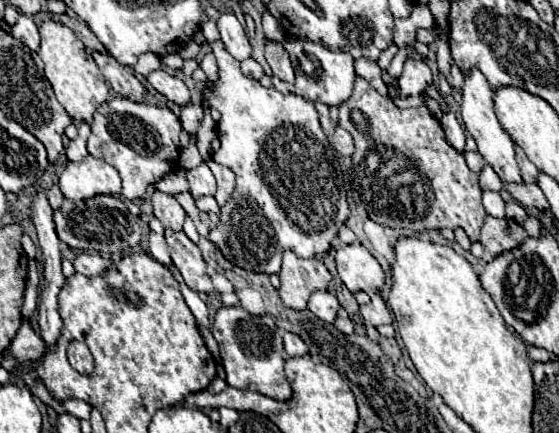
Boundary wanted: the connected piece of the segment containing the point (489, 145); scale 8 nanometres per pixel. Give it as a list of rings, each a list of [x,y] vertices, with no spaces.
[[[474,68],[470,70],[468,76],[464,76],[464,86],[462,86],[462,120],[466,124],[466,130],[472,134],[472,138],[478,144],[478,152],[484,156],[484,160],[494,168],[494,172],[504,180],[504,182],[522,182],[518,164],[514,160],[514,142],[508,138],[508,134],[500,128],[498,118],[492,108],[492,86],[486,82],[484,74]]]

